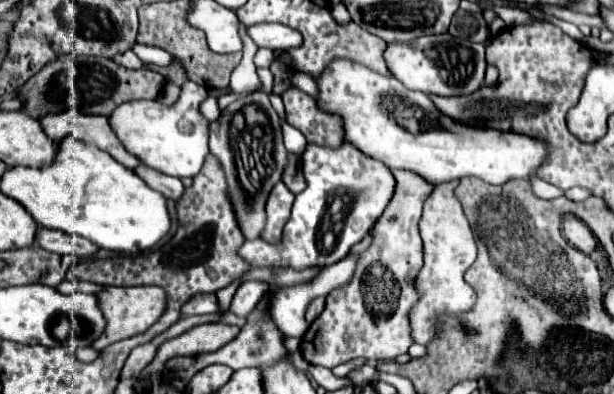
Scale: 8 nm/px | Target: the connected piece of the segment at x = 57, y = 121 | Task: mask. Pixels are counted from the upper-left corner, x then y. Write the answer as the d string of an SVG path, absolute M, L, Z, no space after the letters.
M64 110L58 114L46 114L46 118L38 118L38 120L42 130L50 134L50 140L56 138L62 140L66 136L74 136L108 152L112 158L116 158L120 164L124 164L130 170L134 170L140 164L140 160L120 144L106 116L90 116L90 114L82 114L80 110Z

